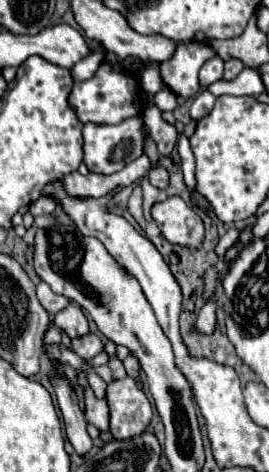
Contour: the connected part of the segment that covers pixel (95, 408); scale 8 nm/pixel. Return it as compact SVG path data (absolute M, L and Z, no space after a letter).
M85 372L77 374L77 384L85 392L85 420L89 424L93 424L99 432L109 432L109 408L107 408L107 400L97 398L93 394L93 390L87 384L87 374Z

